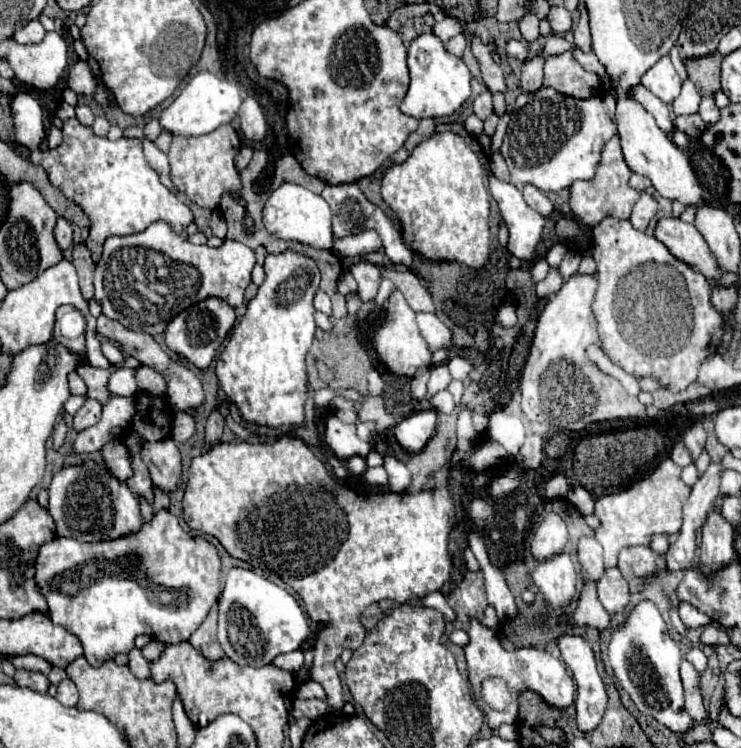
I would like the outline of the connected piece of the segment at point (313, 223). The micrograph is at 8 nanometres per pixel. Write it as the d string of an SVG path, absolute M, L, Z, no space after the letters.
M284 183L272 193L272 197L266 201L264 207L264 227L278 239L298 241L302 245L310 245L314 249L326 249L326 251L332 251L334 247L330 205L320 195L314 195L302 185Z

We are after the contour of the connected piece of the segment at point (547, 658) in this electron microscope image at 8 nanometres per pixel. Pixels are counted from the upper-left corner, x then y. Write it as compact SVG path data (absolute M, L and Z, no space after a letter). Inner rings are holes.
M472 619L472 623L470 623L468 637L470 637L470 641L464 647L466 661L468 661L468 679L472 683L478 707L484 711L484 715L488 719L490 729L498 729L502 723L516 723L518 691L524 691L524 689L532 689L532 691L540 693L544 697L544 701L548 705L552 705L552 707L568 707L568 705L572 705L572 701L574 701L574 681L572 681L570 673L566 671L564 663L560 659L552 657L548 651L538 649L538 647L524 647L524 649L516 649L512 653L504 651L504 647L500 645L496 633L482 627L480 621L476 621L476 619ZM492 677L502 677L502 679L506 679L510 683L512 703L504 711L494 711L482 701L482 683L486 679L492 679Z

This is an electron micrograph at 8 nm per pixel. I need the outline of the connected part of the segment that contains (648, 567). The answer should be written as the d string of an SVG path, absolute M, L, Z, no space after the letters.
M626 547L618 555L622 577L648 577L656 571L656 553L650 547Z

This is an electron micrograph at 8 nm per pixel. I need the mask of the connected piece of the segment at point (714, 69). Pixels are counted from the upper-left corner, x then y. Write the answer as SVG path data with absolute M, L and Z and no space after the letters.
M718 51L690 61L684 59L688 79L696 85L700 95L714 95L716 91L720 91L720 79L718 79L720 61L722 61L722 55Z

